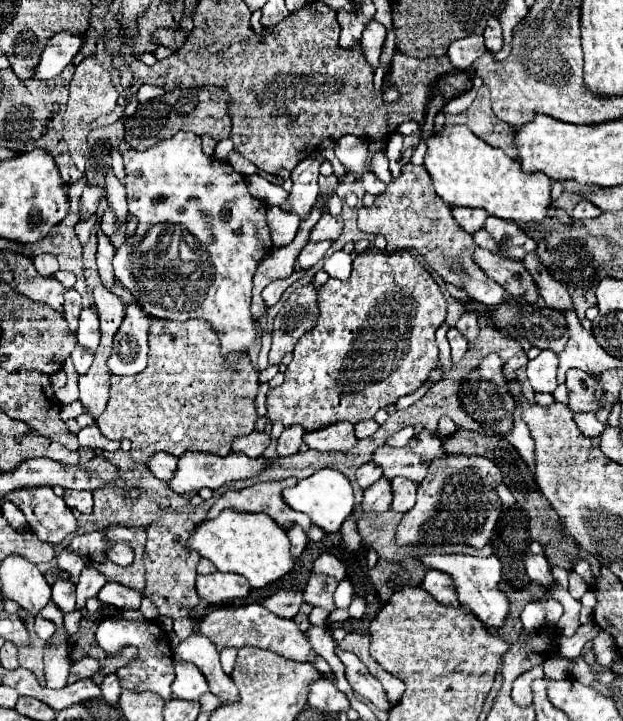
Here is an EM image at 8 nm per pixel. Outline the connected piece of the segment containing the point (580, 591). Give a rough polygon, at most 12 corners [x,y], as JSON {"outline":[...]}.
{"outline":[[569,572],[569,594],[579,600],[591,588],[577,572]]}

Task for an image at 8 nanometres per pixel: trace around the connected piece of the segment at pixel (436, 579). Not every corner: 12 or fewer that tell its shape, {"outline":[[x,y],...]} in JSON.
{"outline":[[427,570],[421,584],[435,600],[459,608],[455,584],[441,570]]}

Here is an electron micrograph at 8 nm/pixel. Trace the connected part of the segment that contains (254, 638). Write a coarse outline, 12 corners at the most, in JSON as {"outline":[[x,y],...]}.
{"outline":[[261,604],[217,608],[197,630],[219,644],[259,646],[311,662],[293,620]]}

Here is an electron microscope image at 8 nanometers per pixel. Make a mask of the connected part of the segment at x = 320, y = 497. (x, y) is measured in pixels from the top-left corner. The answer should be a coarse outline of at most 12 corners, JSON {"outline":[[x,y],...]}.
{"outline":[[317,470],[283,490],[327,534],[339,532],[355,504],[339,470]]}

